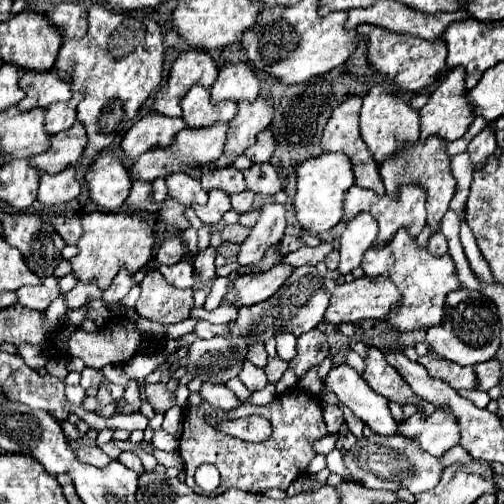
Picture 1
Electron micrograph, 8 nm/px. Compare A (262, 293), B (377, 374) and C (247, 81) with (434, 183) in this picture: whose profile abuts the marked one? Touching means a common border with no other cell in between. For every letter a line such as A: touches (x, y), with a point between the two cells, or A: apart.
A: apart
B: apart
C: apart

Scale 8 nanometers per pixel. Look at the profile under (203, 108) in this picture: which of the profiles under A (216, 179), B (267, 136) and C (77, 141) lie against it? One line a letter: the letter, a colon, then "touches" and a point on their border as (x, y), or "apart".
A: apart
B: apart
C: apart

